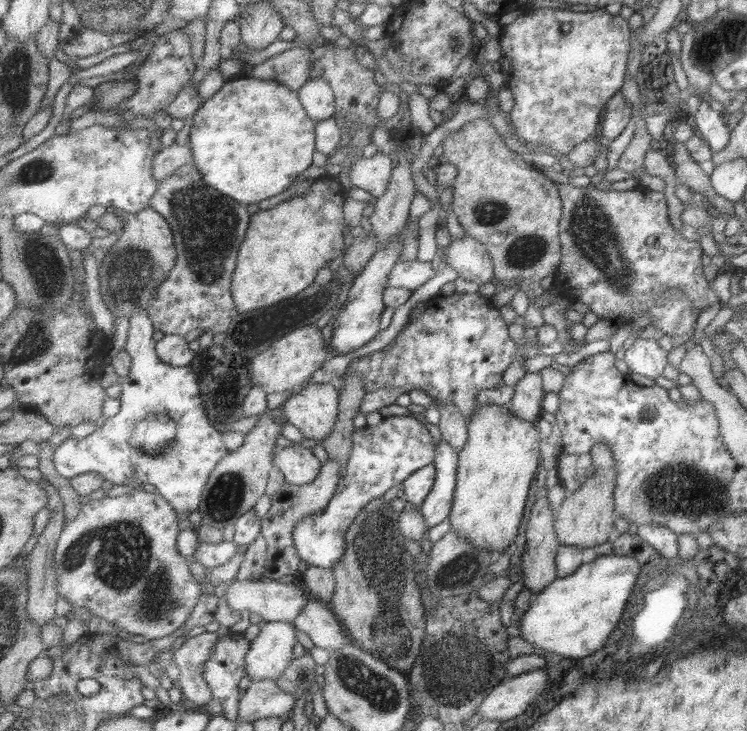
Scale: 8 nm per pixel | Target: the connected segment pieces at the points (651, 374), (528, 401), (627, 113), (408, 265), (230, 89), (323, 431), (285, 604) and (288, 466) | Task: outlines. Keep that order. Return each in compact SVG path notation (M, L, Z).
M656 339L636 340L625 350L623 359L629 367L629 374L640 374L651 379L662 378L666 365L669 365L667 351L662 349Z
M527 372L515 385L514 399L508 405L512 414L522 420L537 422L543 413L542 401L546 392L542 375L539 372Z
M621 92L617 93L608 102L602 124L602 136L612 142L624 131L630 119L633 118L634 106L628 103Z
M418 259L413 261L398 260L392 272L388 274L386 288L396 286L396 288L408 288L408 290L414 291L436 276L438 271L440 269L433 269L430 262L422 262Z
M246 77L228 82L216 96L205 102L195 118L191 146L205 181L242 204L259 204L286 192L302 177L302 172L314 165L319 122L309 116L298 91L277 81Z
M330 383L306 384L282 405L289 422L321 444L334 432L341 406L341 389Z
M268 578L256 582L252 580L240 582L237 580L228 593L229 604L232 610L238 611L238 613L249 611L250 613L259 614L263 623L292 622L294 624L312 597L310 592L306 592L304 588L300 588L296 584L284 584L284 582Z
M300 442L292 447L278 446L274 462L288 481L300 485L312 484L324 468L324 462L314 454L312 447L306 448Z

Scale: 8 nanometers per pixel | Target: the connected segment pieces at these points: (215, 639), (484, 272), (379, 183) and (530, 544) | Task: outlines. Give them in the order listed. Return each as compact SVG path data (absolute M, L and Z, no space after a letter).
M205 632L187 640L182 647L177 650L175 662L181 669L179 686L182 688L183 694L189 702L196 703L198 707L206 706L210 700L215 700L213 690L206 679L206 662L214 656L216 648L223 637L218 632Z
M452 237L445 248L446 264L458 272L459 277L479 285L486 284L494 278L492 258L482 242L476 238Z
M378 153L372 158L364 158L353 164L350 180L354 186L370 192L379 200L389 188L390 179L396 166L390 156Z
M547 496L537 499L532 510L530 510L531 514L526 530L525 552L522 554L522 571L524 572L524 588L531 589L534 596L559 578L557 574L557 550L561 544L554 528L557 511L558 509L554 510L550 507Z

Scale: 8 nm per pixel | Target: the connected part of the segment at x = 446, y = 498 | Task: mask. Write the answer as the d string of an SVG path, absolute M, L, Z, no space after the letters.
M441 438L433 462L437 468L436 482L420 508L428 529L449 518L457 481L458 461L459 453L456 448Z

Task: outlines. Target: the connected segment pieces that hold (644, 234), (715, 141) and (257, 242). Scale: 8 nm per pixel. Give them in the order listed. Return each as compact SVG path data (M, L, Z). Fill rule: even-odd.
M558 184L558 193L562 201L562 219L559 223L559 239L561 242L561 263L554 272L555 278L552 288L558 291L560 298L565 298L567 302L583 302L594 312L599 319L611 319L622 318L622 320L637 320L640 316L648 314L651 319L651 324L656 329L662 330L664 335L672 336L684 336L686 334L693 333L696 326L696 318L704 310L720 302L718 292L714 290L714 282L708 280L705 274L702 273L703 266L701 264L702 247L698 241L686 240L683 238L682 233L676 232L672 224L669 222L668 206L666 205L666 196L663 191L652 191L645 186L639 186L631 190L617 191L610 189L604 191L597 189L594 185L587 187L576 187L571 184ZM669 288L676 288L680 290L680 293L676 293L672 298L664 296L662 299L662 292L665 293Z
M701 102L691 122L695 131L710 146L712 152L719 152L728 146L731 131L722 120L722 112L716 112L710 107L710 102Z
M330 172L315 180L304 194L294 196L268 210L260 210L253 216L252 228L241 248L234 276L233 293L236 306L241 313L268 308L298 296L298 293L317 283L322 268L330 266L333 260L349 250L346 244L347 217L344 213L348 198L348 190L336 177L336 172Z

